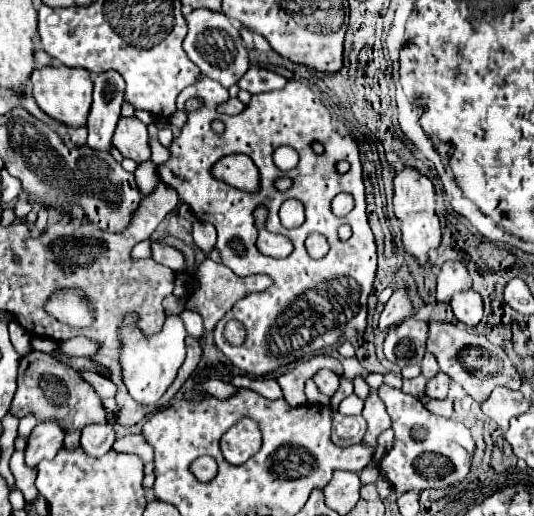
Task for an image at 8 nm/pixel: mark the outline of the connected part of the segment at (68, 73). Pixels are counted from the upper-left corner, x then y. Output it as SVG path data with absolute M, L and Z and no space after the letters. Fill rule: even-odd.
M64 65L34 69L30 75L30 81L34 85L32 95L44 113L48 113L50 117L54 117L70 127L86 125L86 115L88 115L90 103L92 103L92 79L86 69L72 69L72 67L64 67Z

